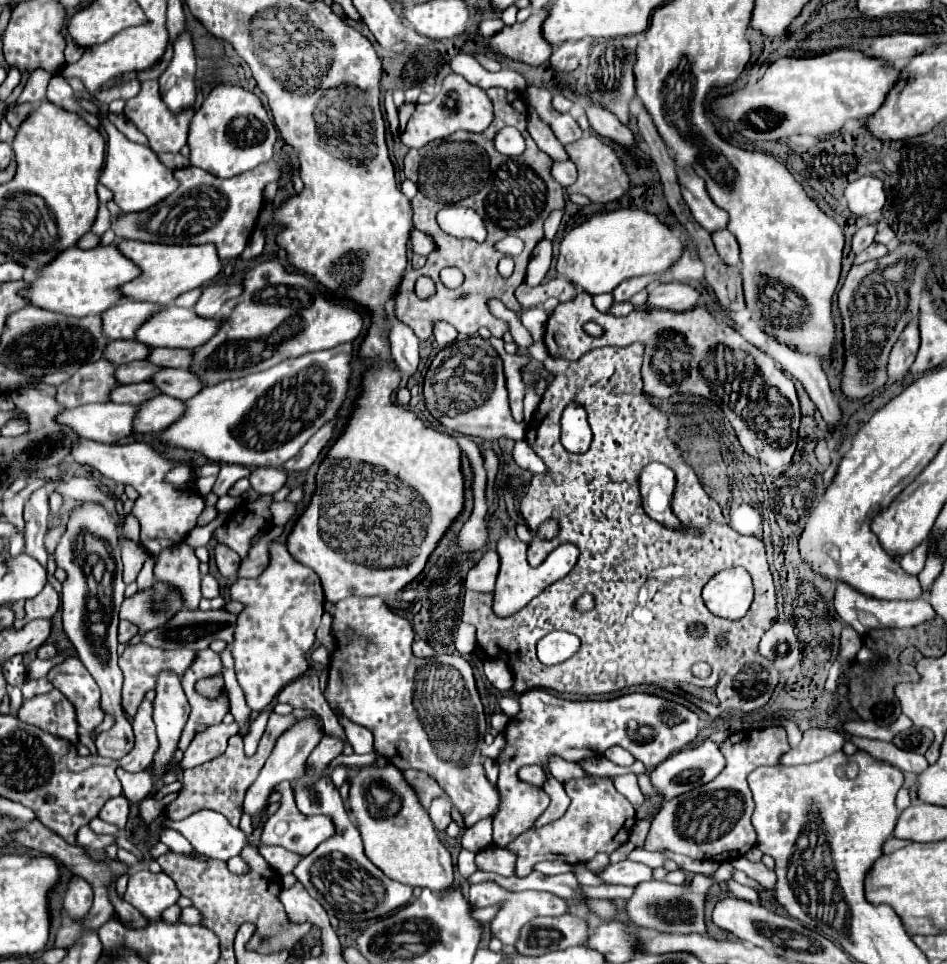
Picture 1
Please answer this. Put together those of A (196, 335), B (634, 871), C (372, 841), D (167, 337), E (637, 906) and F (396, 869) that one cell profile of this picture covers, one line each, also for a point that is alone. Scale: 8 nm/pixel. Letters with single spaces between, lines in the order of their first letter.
A D
B
C F
E

